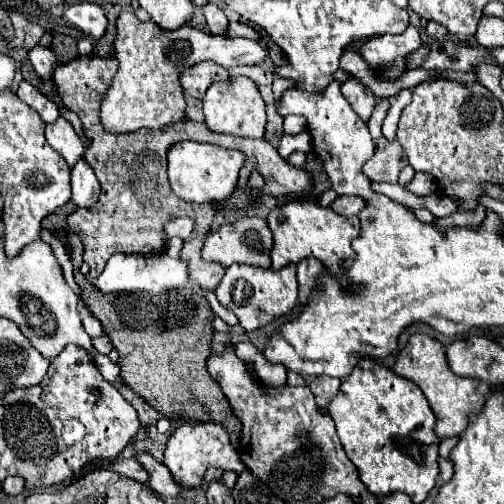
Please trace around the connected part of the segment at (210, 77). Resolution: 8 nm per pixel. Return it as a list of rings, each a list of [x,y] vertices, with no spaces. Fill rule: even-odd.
[[[214,62],[196,64],[190,70],[186,70],[180,78],[182,78],[184,92],[194,98],[204,98],[208,86],[214,82],[230,82],[228,70],[224,70],[222,66],[216,66]]]

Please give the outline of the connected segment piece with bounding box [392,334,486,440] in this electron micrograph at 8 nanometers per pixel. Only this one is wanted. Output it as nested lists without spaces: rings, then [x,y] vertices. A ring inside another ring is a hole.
[[[424,334],[410,336],[408,344],[398,352],[396,364],[392,368],[398,376],[406,376],[408,380],[416,382],[424,396],[428,398],[434,414],[438,416],[436,424],[436,434],[440,440],[448,436],[458,436],[466,430],[468,416],[478,414],[480,408],[484,406],[484,392],[480,390],[480,382],[474,378],[462,378],[456,376],[452,370],[448,370],[448,360],[446,360],[446,348],[440,340]]]

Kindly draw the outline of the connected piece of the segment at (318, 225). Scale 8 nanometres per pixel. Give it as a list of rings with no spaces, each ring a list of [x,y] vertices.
[[[292,200],[268,214],[268,226],[274,234],[272,248],[272,270],[280,270],[286,264],[296,264],[304,258],[318,258],[324,262],[328,274],[338,274],[342,270],[344,260],[354,260],[356,252],[352,250],[352,240],[360,236],[360,220],[358,216],[342,218],[334,214],[334,210],[318,206],[308,200]]]

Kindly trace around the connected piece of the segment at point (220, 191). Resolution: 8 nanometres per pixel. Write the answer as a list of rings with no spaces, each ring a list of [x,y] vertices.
[[[176,142],[168,150],[168,178],[174,194],[186,202],[202,204],[226,198],[238,184],[238,172],[244,156],[238,150],[226,150],[202,142]]]

